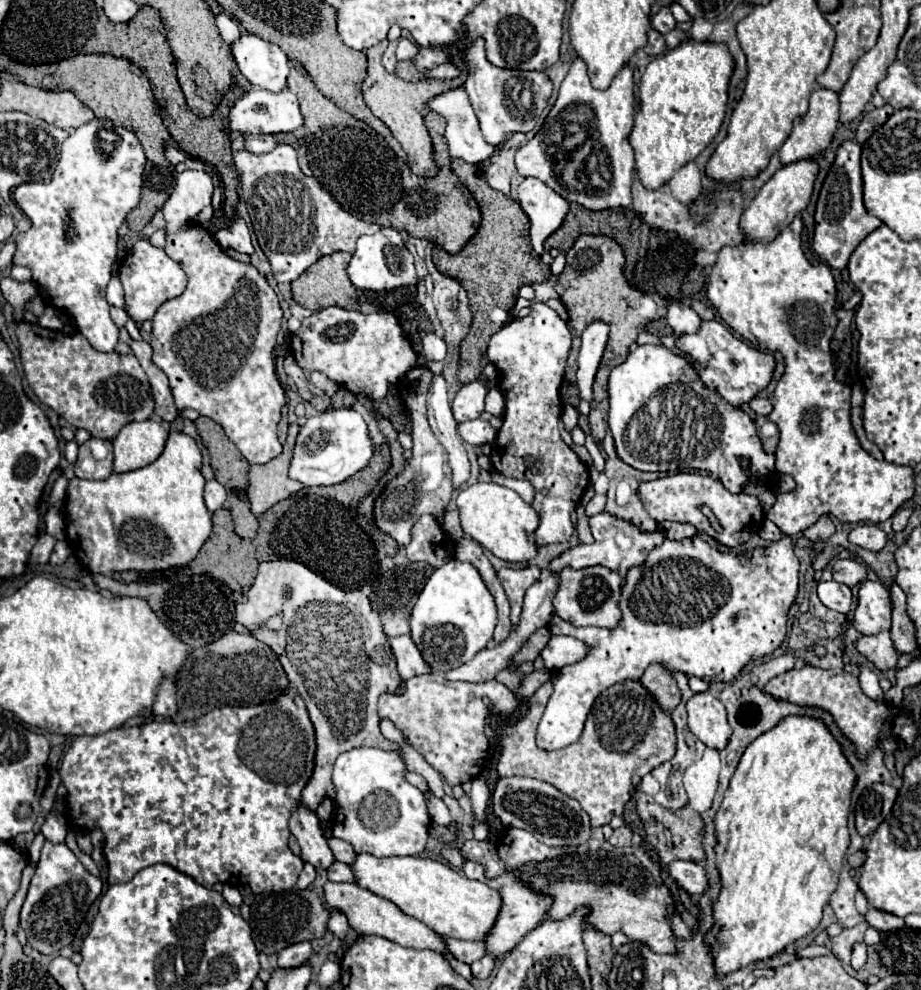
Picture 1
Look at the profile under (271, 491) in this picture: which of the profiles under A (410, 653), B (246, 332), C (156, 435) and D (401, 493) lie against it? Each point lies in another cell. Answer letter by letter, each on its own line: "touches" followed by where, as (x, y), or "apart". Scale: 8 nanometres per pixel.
A: apart
B: touches (269, 459)
C: apart
D: apart

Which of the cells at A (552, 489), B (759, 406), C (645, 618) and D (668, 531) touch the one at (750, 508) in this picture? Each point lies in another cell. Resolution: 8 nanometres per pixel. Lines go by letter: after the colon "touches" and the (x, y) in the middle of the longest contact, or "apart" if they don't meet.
A: apart
B: apart
C: touches (720, 545)
D: touches (681, 522)

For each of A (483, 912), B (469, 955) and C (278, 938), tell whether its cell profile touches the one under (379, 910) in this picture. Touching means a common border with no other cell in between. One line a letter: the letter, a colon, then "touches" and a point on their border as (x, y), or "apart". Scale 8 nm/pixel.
A: touches (398, 907)
B: touches (444, 943)
C: touches (325, 904)

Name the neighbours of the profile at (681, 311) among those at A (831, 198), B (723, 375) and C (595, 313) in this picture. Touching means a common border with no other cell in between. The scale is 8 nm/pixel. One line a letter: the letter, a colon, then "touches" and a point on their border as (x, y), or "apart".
A: apart
B: touches (690, 333)
C: touches (666, 308)

